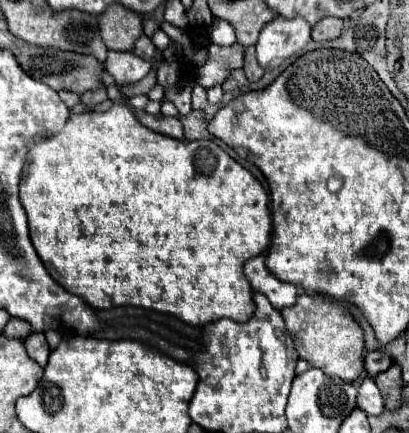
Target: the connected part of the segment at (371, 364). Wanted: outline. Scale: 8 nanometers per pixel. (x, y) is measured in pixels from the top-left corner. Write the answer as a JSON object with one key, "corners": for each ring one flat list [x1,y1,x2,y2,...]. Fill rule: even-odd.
{"corners":[[381,350,367,352,367,354,365,354,365,370,367,370,367,374,369,374,371,378,377,376,379,372,387,370,389,364,393,364,393,360,391,360,387,354,383,354]]}

